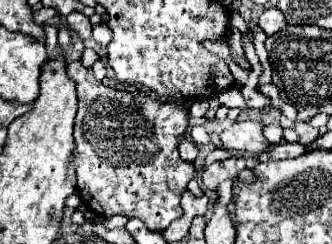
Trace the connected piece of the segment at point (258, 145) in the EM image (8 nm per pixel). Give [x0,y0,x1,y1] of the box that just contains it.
[220,120,268,154]

